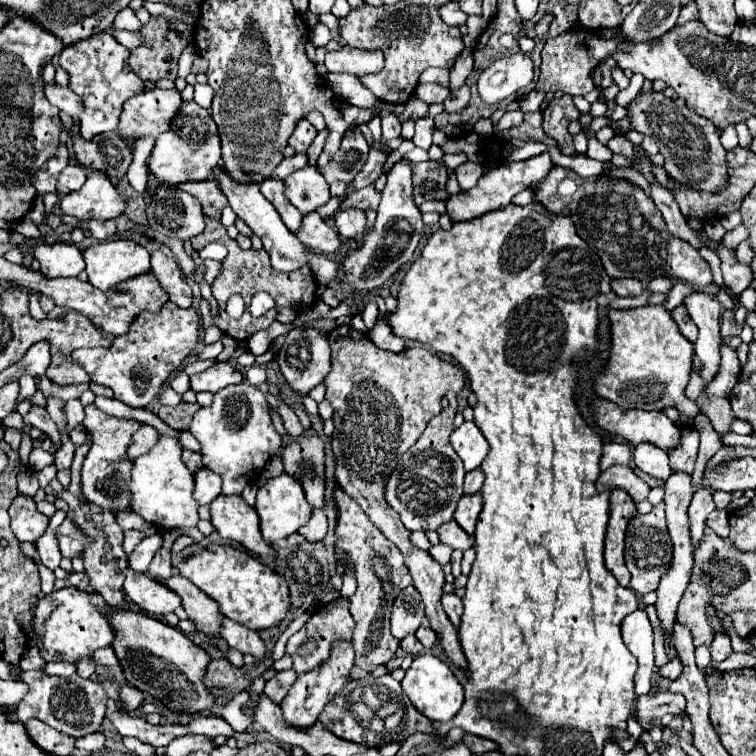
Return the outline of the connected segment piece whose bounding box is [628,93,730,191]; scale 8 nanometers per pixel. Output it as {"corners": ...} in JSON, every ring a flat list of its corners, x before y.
{"corners":[[652,93,650,99,648,99,648,95,644,95,640,101,630,103,628,115,632,119,632,129,654,137,656,145,660,147,660,153,666,159,664,169,670,179,674,179,676,183,682,183,684,187,694,187,698,191,720,191,722,187,726,187,726,183,730,179,728,165,726,165,726,149,720,143,720,131,706,117,700,117,698,113,690,111,688,107,674,105,672,99,664,97,664,93]]}

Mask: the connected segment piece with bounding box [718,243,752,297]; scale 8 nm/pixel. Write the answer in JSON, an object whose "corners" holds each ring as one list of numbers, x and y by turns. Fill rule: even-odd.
{"corners":[[722,243,718,245,718,257,722,261,724,287,738,297,750,285,750,281,752,281,750,265,740,265,736,261,736,257,734,257,734,251,726,249]]}

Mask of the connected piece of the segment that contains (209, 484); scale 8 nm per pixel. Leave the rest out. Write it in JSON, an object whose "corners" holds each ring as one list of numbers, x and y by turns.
{"corners":[[200,469,194,473,194,479,196,479,194,499,200,505,212,503,212,499,216,499,222,493,222,477,218,477,218,473,210,469]]}

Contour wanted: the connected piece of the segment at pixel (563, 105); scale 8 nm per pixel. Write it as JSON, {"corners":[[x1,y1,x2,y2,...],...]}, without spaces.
{"corners":[[562,95,560,99,552,99,548,107,544,109,544,123,542,129,548,137,554,137,562,149,562,153,572,155,572,137,568,133,568,123,576,121,580,117,580,111,576,109,572,95]]}

